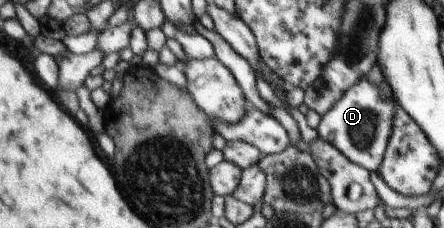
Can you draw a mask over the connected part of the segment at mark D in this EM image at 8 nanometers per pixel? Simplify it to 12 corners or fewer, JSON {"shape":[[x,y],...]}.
{"shape":[[361,77],[331,105],[317,136],[377,172],[397,103]]}

